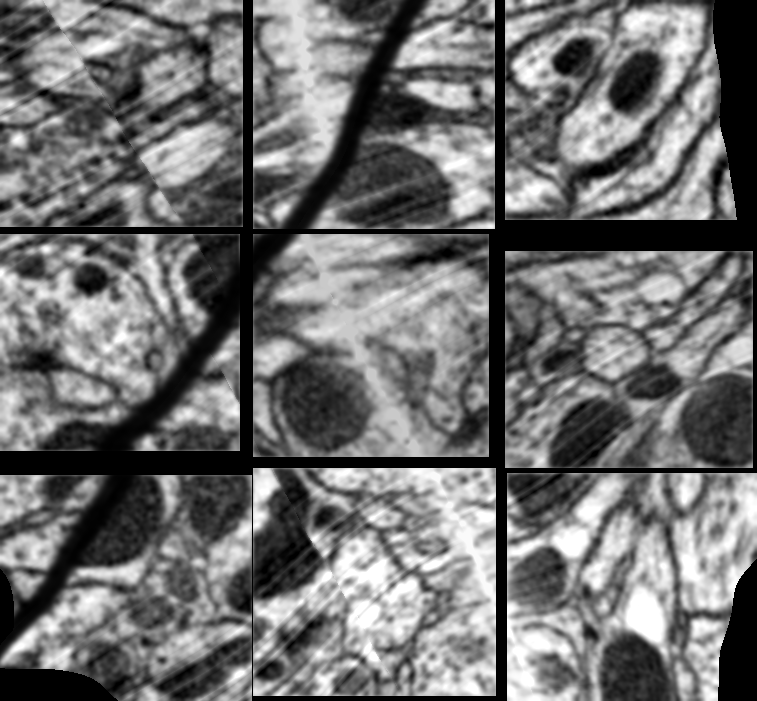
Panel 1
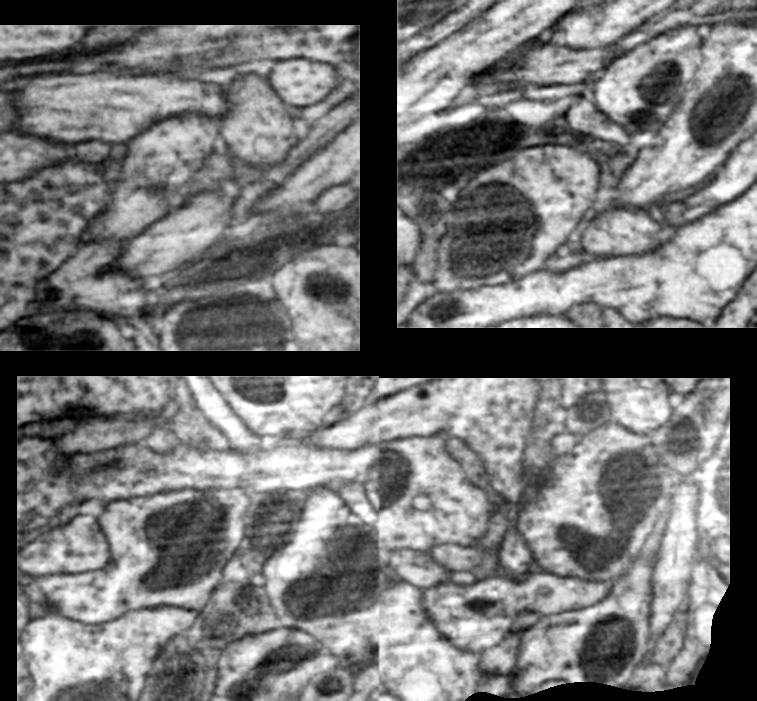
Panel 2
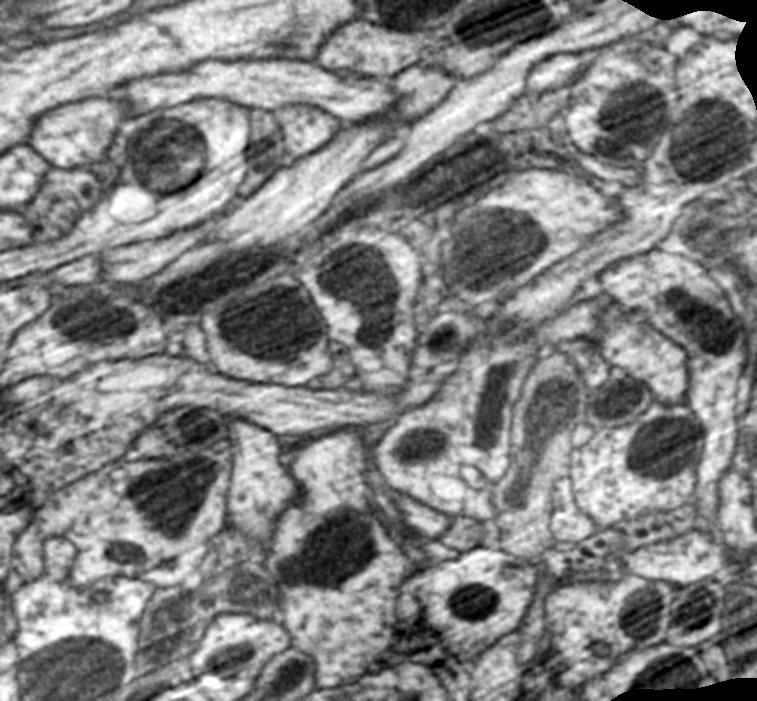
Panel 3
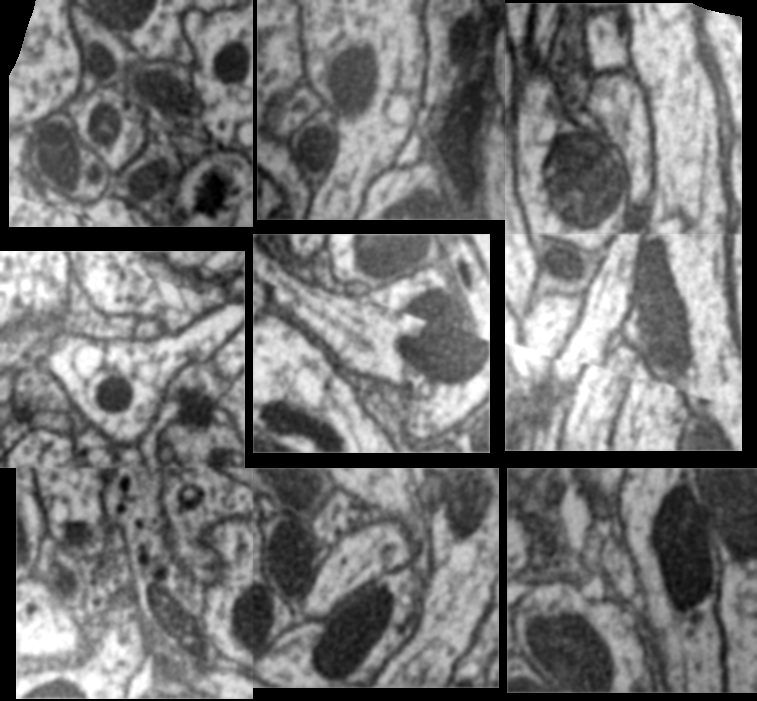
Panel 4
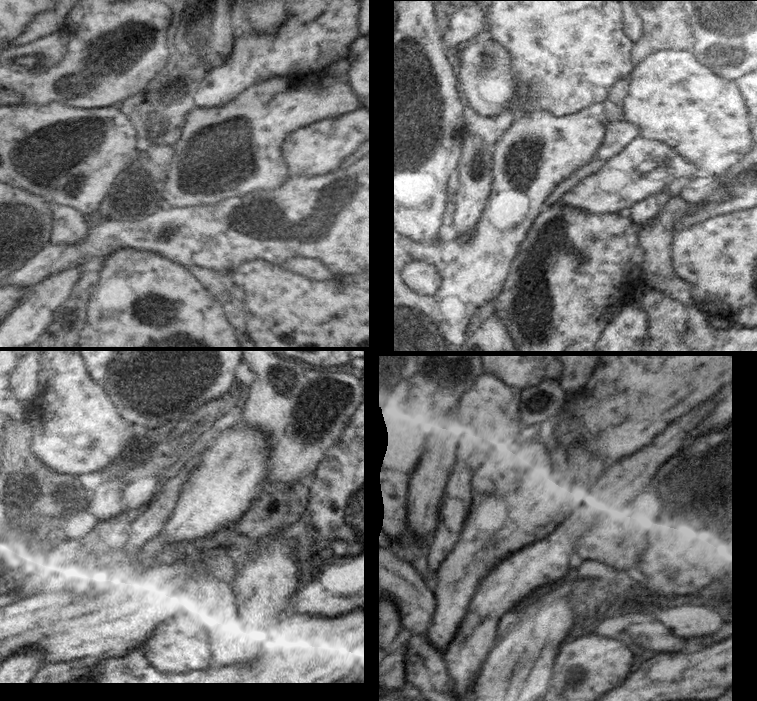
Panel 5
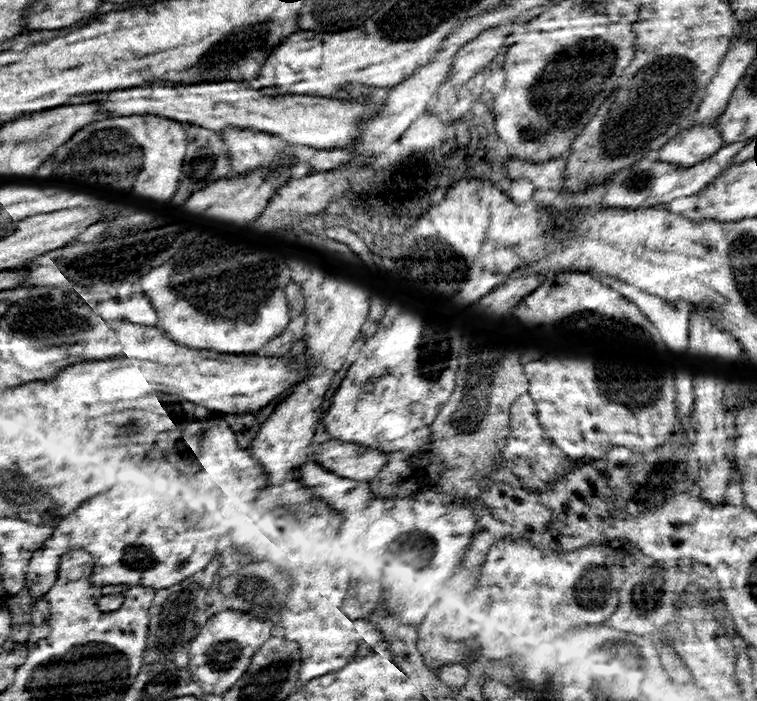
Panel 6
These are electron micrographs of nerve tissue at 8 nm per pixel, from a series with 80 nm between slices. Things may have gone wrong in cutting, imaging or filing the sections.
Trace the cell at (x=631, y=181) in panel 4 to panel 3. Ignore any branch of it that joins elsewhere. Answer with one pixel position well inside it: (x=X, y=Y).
(x=71, y=137)

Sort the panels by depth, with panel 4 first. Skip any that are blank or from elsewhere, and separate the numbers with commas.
4, 6, 3, 2, 1, 5

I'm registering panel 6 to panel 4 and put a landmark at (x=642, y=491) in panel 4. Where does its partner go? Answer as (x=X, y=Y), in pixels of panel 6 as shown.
(x=388, y=66)

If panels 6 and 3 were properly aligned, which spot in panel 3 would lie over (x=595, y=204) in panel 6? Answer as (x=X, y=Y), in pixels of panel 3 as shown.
(x=691, y=209)

